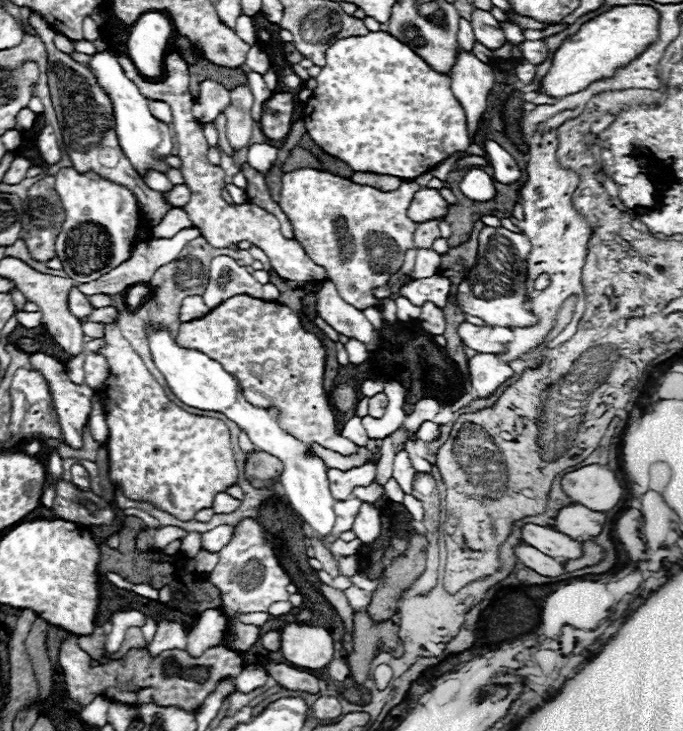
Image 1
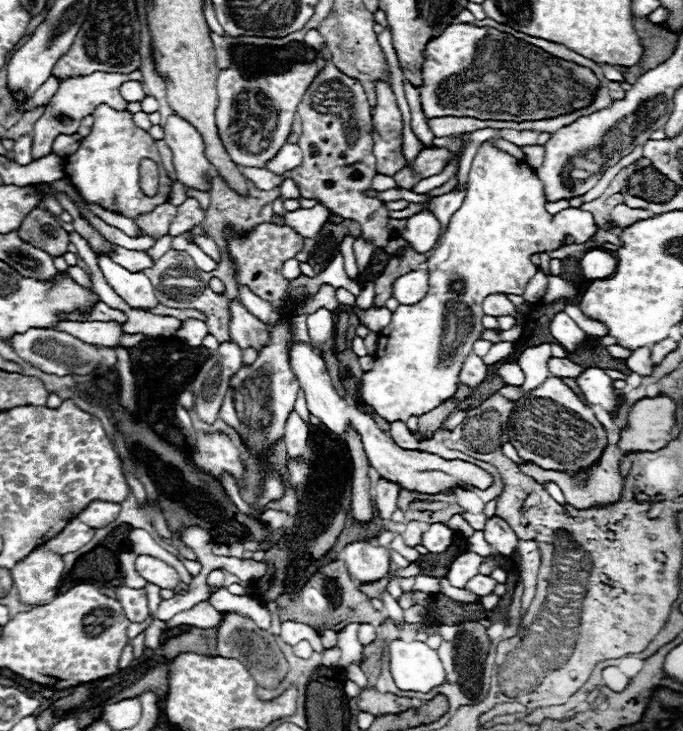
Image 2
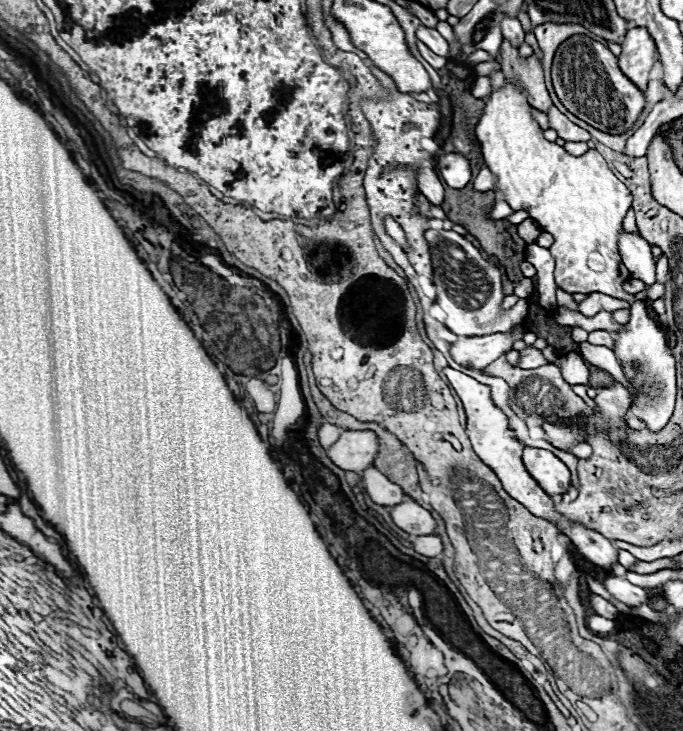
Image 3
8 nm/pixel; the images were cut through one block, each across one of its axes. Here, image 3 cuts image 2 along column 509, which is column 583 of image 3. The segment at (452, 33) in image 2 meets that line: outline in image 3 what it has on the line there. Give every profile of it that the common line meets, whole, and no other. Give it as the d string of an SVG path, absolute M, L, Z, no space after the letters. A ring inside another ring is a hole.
M584 34L570 36L556 50L552 62L552 84L560 102L574 116L608 134L622 134L632 128L646 104L642 90L618 68L616 56L604 44Z

